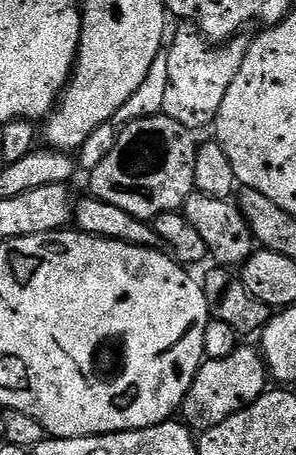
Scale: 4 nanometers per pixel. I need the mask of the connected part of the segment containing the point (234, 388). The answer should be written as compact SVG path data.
M241 345L222 360L207 359L194 376L190 392L184 397L183 421L196 432L214 428L222 424L222 420L234 416L234 412L246 408L263 396L269 382L269 370L259 349L251 350Z

